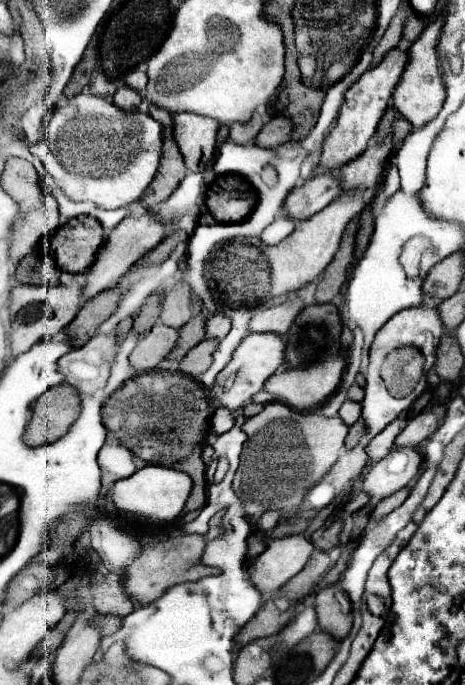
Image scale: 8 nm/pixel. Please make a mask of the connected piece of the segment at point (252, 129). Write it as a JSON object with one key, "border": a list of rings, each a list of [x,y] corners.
{"border":[[[255,113],[255,115],[251,117],[251,121],[247,121],[245,125],[241,125],[241,123],[233,123],[233,125],[231,125],[229,139],[231,139],[233,143],[239,143],[239,145],[253,143],[255,137],[257,137],[257,133],[261,131],[261,127],[263,127],[263,119],[261,119],[259,113]]]}

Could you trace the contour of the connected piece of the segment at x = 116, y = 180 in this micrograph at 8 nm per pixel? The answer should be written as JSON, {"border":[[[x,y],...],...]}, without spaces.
{"border":[[[83,89],[79,95],[71,99],[65,97],[65,101],[57,103],[51,109],[47,123],[47,137],[31,145],[29,151],[43,161],[45,169],[55,179],[57,187],[71,201],[91,201],[101,209],[117,209],[135,203],[143,195],[143,189],[149,187],[151,179],[155,177],[161,157],[161,125],[141,111],[125,113],[113,107],[111,101],[95,97],[89,93],[89,89]]]}

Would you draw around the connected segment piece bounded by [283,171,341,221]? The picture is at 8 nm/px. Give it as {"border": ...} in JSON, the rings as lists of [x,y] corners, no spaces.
{"border":[[[327,171],[307,179],[301,187],[295,187],[285,197],[283,209],[291,219],[297,219],[297,221],[309,219],[315,213],[323,211],[339,193],[341,193],[341,187],[337,177],[331,171]]]}

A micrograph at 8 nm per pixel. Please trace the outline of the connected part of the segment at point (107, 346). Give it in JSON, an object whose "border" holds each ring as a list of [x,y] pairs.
{"border":[[[95,335],[83,347],[71,349],[59,359],[59,371],[63,383],[73,387],[79,395],[93,395],[97,389],[105,387],[109,379],[111,359],[117,353],[117,337]]]}

